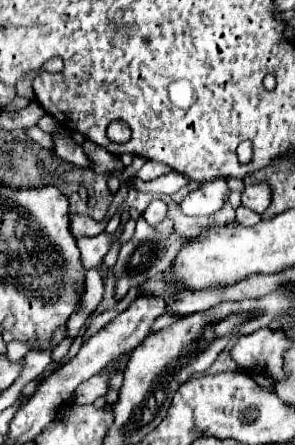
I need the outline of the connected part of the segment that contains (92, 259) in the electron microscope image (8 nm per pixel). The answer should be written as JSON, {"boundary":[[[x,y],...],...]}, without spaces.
{"boundary":[[[103,231],[103,233],[95,235],[95,237],[79,239],[77,247],[81,251],[81,265],[83,265],[83,269],[89,271],[89,269],[97,267],[103,261],[103,257],[107,255],[107,251],[111,249],[111,243],[115,239],[117,239],[117,235],[115,233],[107,233],[107,231]]]}

